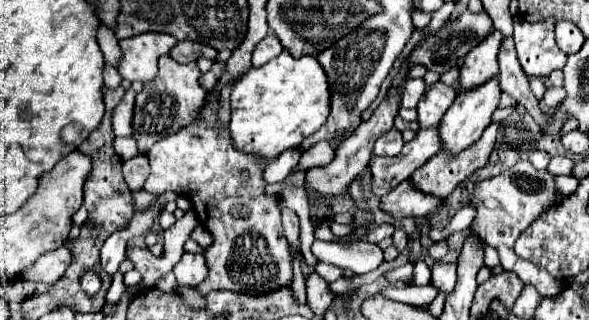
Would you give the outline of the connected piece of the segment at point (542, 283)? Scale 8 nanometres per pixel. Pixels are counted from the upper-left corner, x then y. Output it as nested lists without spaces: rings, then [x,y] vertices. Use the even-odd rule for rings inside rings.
[[[528,160],[518,162],[516,166],[512,166],[510,170],[482,180],[476,184],[474,188],[474,196],[472,196],[472,204],[478,208],[478,214],[472,222],[472,230],[476,234],[480,234],[482,238],[486,238],[486,244],[498,250],[500,256],[500,264],[504,270],[512,270],[520,276],[520,280],[524,284],[534,286],[542,296],[554,296],[558,294],[558,288],[564,288],[562,280],[554,280],[548,272],[534,268],[530,262],[518,258],[512,250],[514,240],[530,226],[534,224],[534,220],[538,220],[538,216],[542,216],[542,212],[556,208],[558,204],[562,204],[564,196],[556,190],[556,176],[550,174],[546,168],[544,170],[536,170]]]

